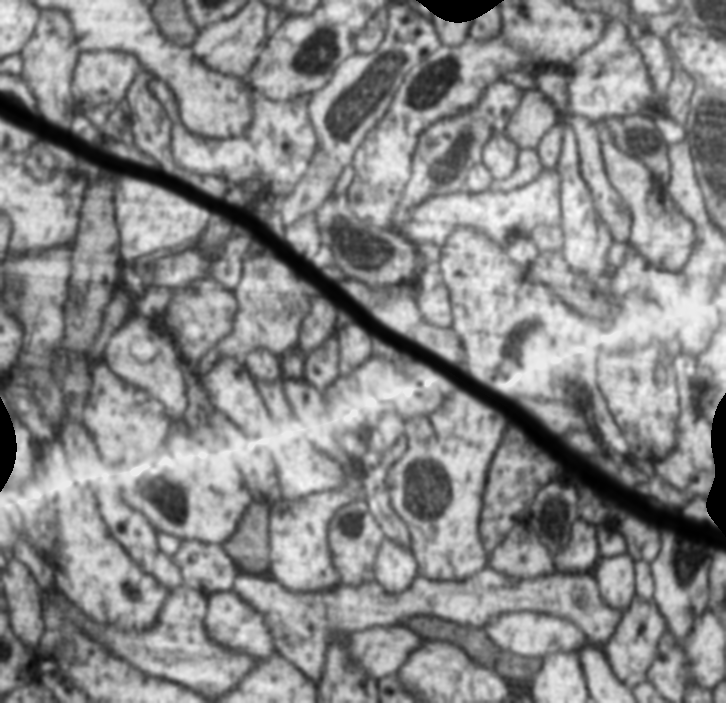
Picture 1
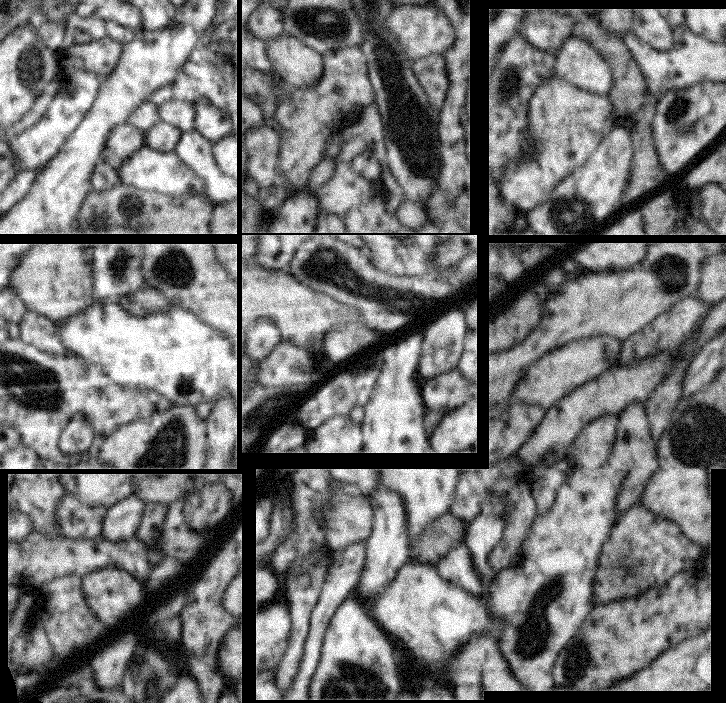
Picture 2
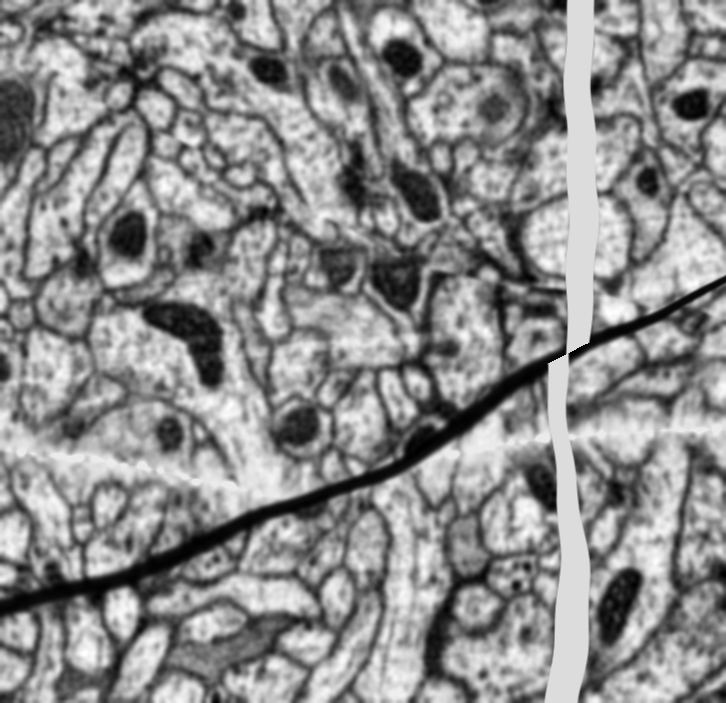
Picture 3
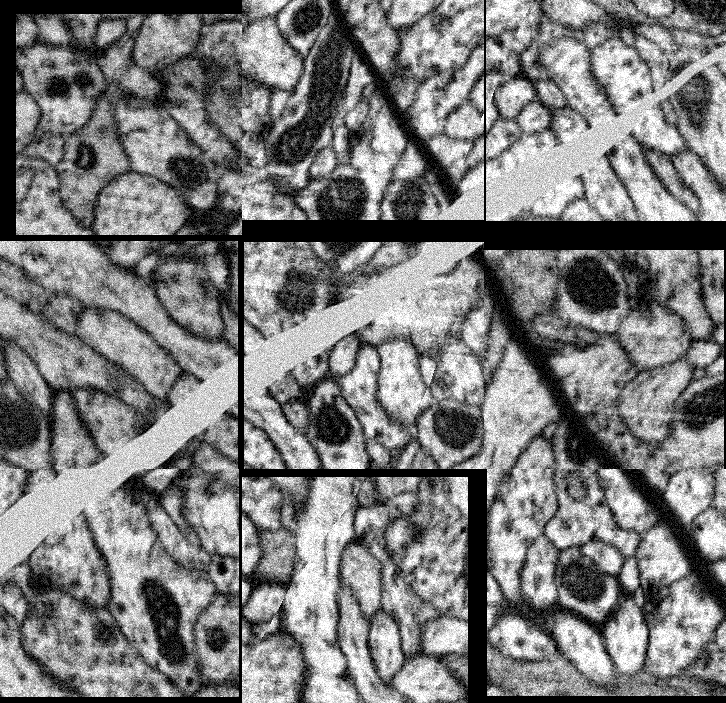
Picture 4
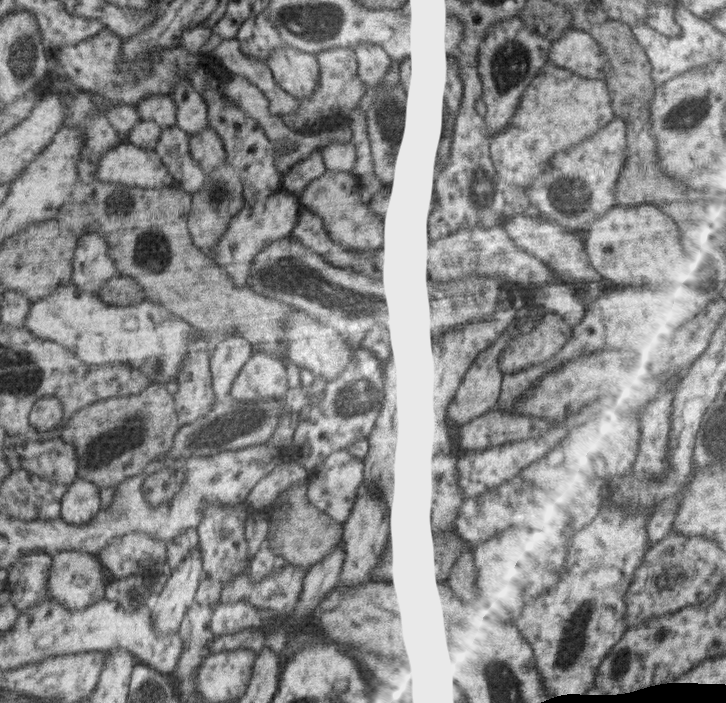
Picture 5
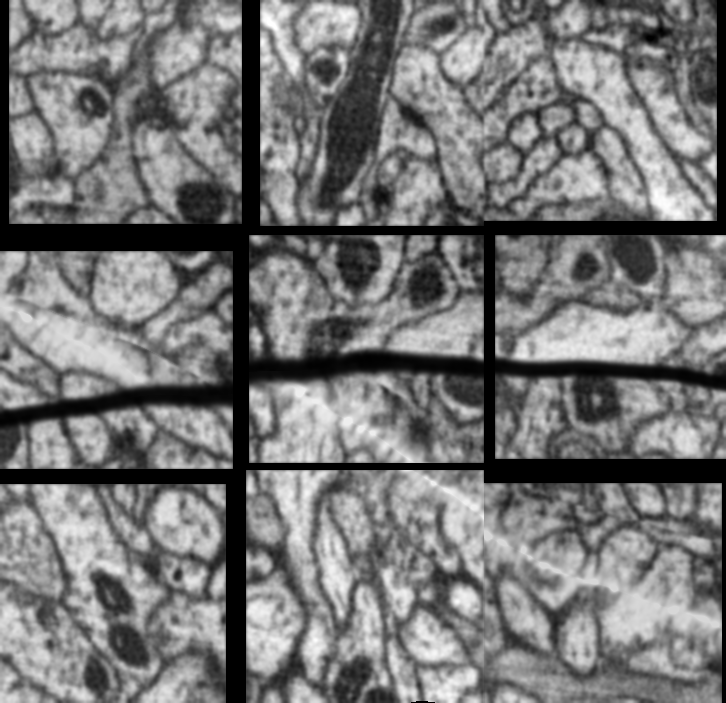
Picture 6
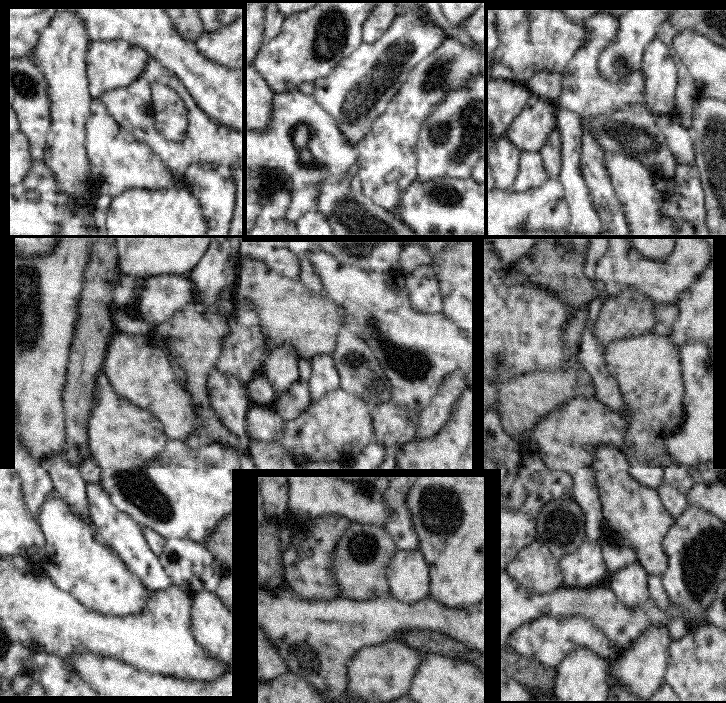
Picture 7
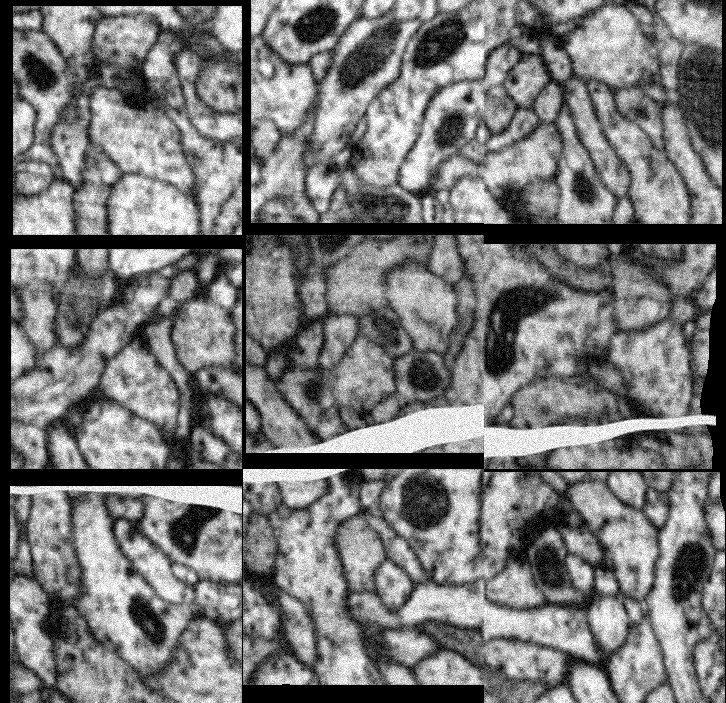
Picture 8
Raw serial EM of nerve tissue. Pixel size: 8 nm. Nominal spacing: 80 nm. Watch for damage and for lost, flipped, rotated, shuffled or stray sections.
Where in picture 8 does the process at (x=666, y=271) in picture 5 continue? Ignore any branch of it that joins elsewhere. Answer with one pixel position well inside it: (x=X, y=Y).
(x=147, y=219)

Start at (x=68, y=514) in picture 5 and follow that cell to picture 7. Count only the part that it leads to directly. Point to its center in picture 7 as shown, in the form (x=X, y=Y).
(x=609, y=466)

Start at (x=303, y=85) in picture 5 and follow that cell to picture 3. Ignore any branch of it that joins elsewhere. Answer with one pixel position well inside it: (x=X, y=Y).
(x=251, y=15)

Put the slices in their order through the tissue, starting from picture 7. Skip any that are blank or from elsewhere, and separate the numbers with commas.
7, 1, 8, 3, 4, 6, 2, 5

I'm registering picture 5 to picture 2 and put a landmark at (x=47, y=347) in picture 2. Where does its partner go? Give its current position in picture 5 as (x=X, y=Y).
(x=25, y=332)

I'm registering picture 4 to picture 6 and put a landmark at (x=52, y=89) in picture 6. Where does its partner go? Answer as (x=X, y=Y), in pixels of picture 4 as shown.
(x=42, y=65)

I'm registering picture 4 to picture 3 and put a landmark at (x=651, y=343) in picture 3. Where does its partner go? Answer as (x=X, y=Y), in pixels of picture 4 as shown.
(x=73, y=317)

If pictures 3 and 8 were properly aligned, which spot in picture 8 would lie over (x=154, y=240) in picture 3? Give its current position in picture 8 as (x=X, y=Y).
(x=562, y=200)

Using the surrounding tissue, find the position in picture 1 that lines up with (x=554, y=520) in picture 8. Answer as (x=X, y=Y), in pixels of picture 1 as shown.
(x=564, y=482)

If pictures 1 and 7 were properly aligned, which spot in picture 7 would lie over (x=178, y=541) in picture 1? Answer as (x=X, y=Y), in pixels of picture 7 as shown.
(x=169, y=542)

